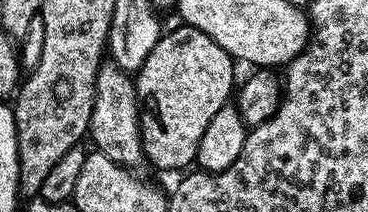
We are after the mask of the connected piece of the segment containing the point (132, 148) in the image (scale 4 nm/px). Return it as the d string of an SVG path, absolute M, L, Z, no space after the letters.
M112 62L102 63L97 72L97 93L93 103L93 113L89 123L88 139L93 139L92 147L96 151L103 153L111 162L126 166L137 166L133 164L146 163L145 150L141 145L141 123L139 122L139 106L137 105L137 86L134 77L128 72L124 72L120 66Z

